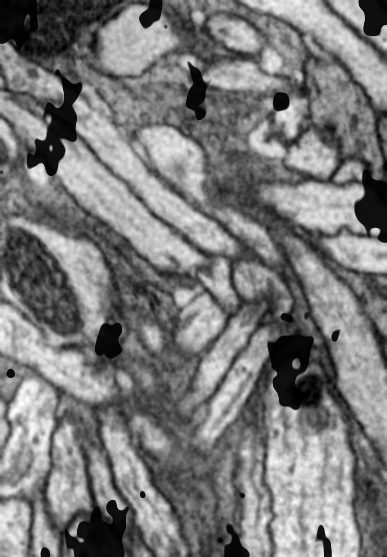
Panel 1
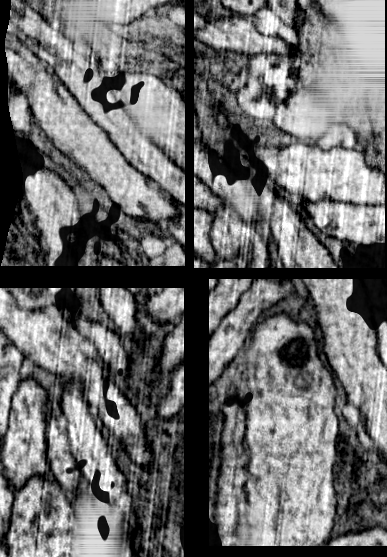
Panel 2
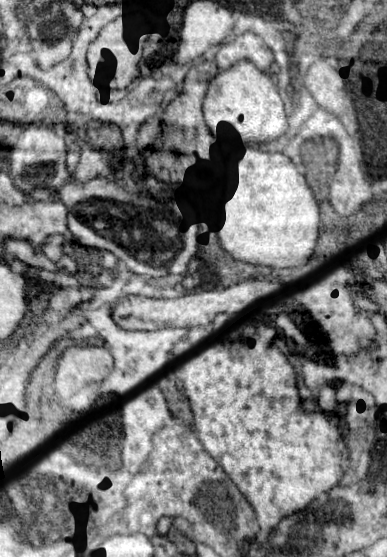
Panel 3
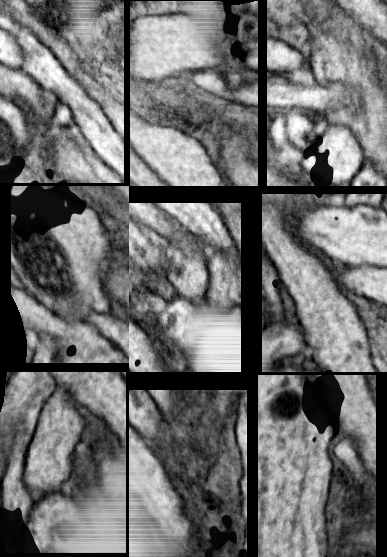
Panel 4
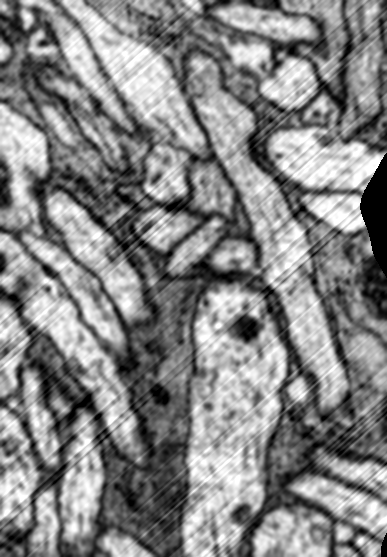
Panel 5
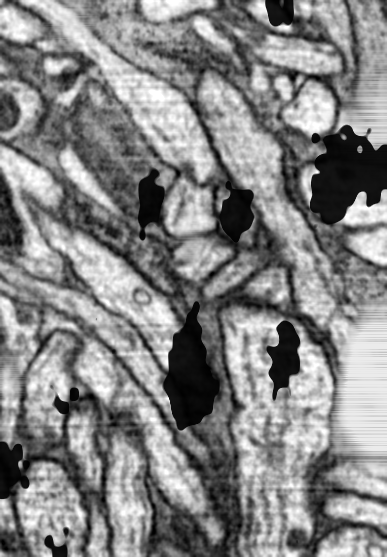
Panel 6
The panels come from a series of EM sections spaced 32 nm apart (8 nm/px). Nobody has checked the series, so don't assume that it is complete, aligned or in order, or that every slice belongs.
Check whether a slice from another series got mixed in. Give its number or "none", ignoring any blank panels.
3

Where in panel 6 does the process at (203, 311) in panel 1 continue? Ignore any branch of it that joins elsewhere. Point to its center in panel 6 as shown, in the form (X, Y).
(201, 256)

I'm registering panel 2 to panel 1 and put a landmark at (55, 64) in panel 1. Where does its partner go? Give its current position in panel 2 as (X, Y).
(43, 7)

